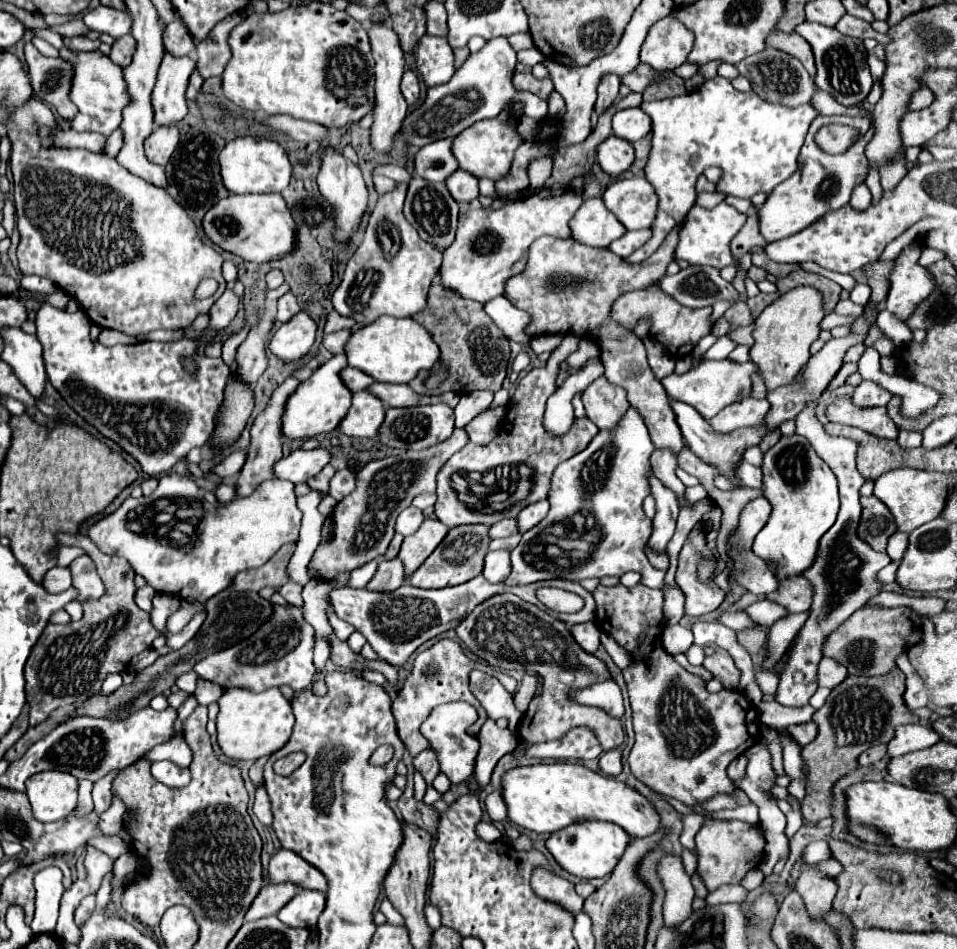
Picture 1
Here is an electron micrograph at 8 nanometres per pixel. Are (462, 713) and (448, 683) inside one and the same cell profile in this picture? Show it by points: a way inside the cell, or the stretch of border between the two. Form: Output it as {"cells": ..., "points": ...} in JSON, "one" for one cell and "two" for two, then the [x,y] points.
{"cells":"two","points":[[423,723],[433,709],[443,703],[467,702],[477,712],[476,722],[468,729],[469,735],[476,737]]}

